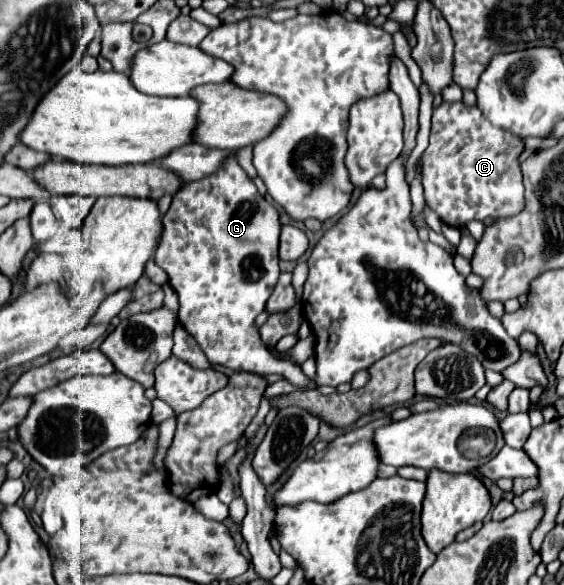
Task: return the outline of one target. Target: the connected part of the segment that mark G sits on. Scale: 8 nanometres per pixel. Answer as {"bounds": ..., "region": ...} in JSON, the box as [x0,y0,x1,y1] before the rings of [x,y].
{"bounds":[154,157,316,389],"region":[[[226,157],[210,177],[182,183],[162,223],[164,233],[154,261],[166,271],[178,295],[180,325],[196,339],[210,365],[262,375],[278,373],[294,385],[314,389],[316,383],[298,365],[280,361],[266,349],[254,323],[280,275],[280,219],[276,207],[256,191],[236,157]]]}

